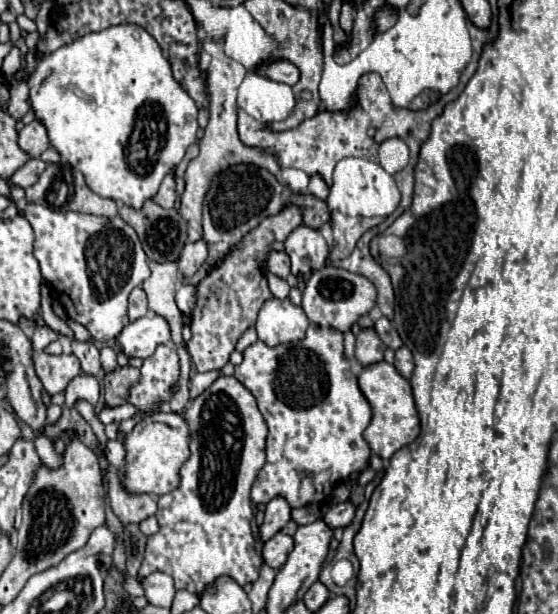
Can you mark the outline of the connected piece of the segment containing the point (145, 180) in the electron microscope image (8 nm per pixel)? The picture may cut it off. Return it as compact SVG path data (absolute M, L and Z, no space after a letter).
M118 24L118 26L112 26L112 28L106 28L102 32L92 32L92 34L86 34L82 38L78 38L76 42L68 44L68 46L62 46L58 48L56 52L52 54L46 54L38 60L38 66L36 66L36 72L26 80L28 86L30 86L30 100L32 100L32 108L36 112L36 118L44 122L46 130L48 130L48 136L50 136L50 144L74 166L78 168L84 178L86 178L86 184L90 186L92 192L96 192L98 196L104 196L104 198L112 198L116 202L122 202L122 204L128 204L128 206L134 206L134 208L142 208L144 200L152 198L156 192L158 192L158 186L162 182L162 178L172 170L172 166L176 166L184 154L186 154L186 148L190 144L196 142L196 130L198 130L198 122L196 122L196 116L198 116L198 106L194 104L194 100L186 94L186 90L174 80L172 76L172 68L170 68L170 62L166 60L162 48L158 46L158 42L142 28L142 26L136 26L136 24Z

